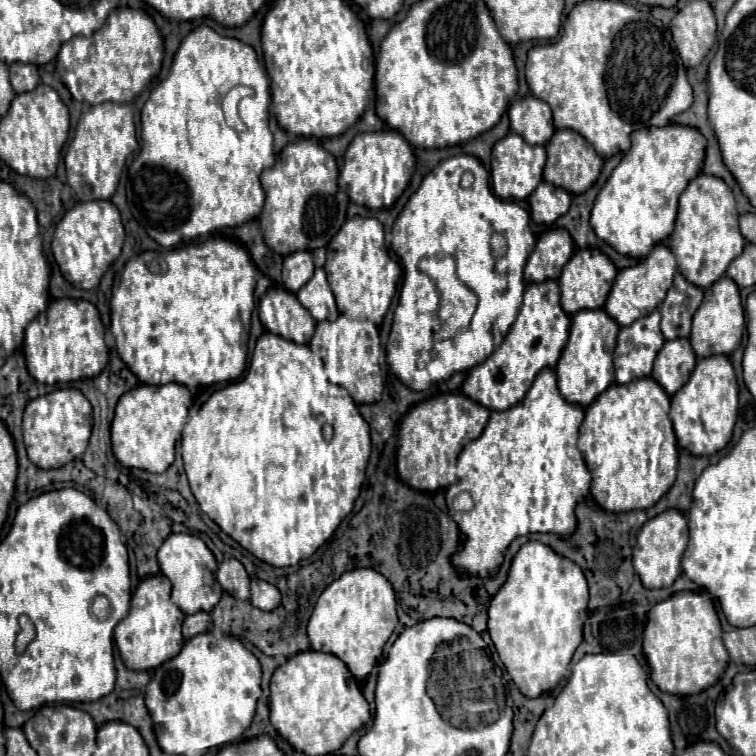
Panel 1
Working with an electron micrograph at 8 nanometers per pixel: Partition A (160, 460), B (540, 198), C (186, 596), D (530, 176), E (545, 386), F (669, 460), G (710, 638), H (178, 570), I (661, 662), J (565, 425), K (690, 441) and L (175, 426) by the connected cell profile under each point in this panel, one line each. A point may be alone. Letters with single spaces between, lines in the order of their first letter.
A L
B
C H
D
E J
F
G I
K

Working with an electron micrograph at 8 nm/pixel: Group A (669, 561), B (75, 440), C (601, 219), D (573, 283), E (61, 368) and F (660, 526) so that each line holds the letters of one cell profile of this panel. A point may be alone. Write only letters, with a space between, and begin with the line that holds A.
A F
B
C
D
E

